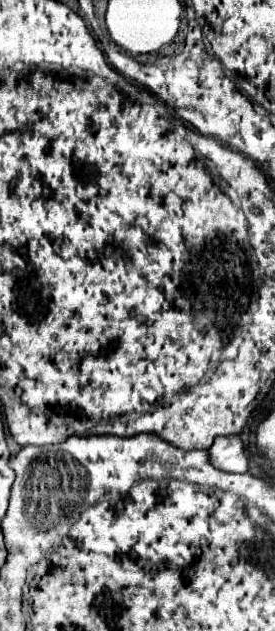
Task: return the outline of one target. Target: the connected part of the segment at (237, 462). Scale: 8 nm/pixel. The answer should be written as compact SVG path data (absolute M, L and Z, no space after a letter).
M227 435L215 439L215 443L207 449L211 465L227 471L227 473L245 473L247 471L247 457L243 453L243 443L239 435Z

